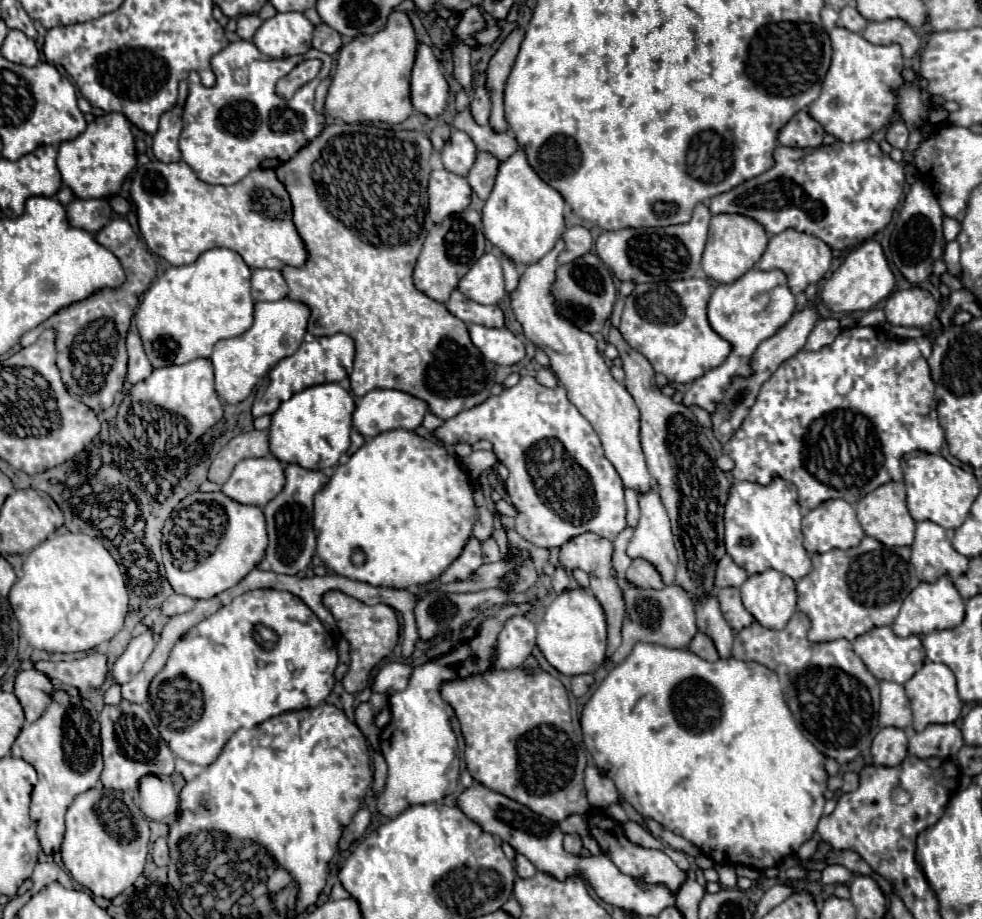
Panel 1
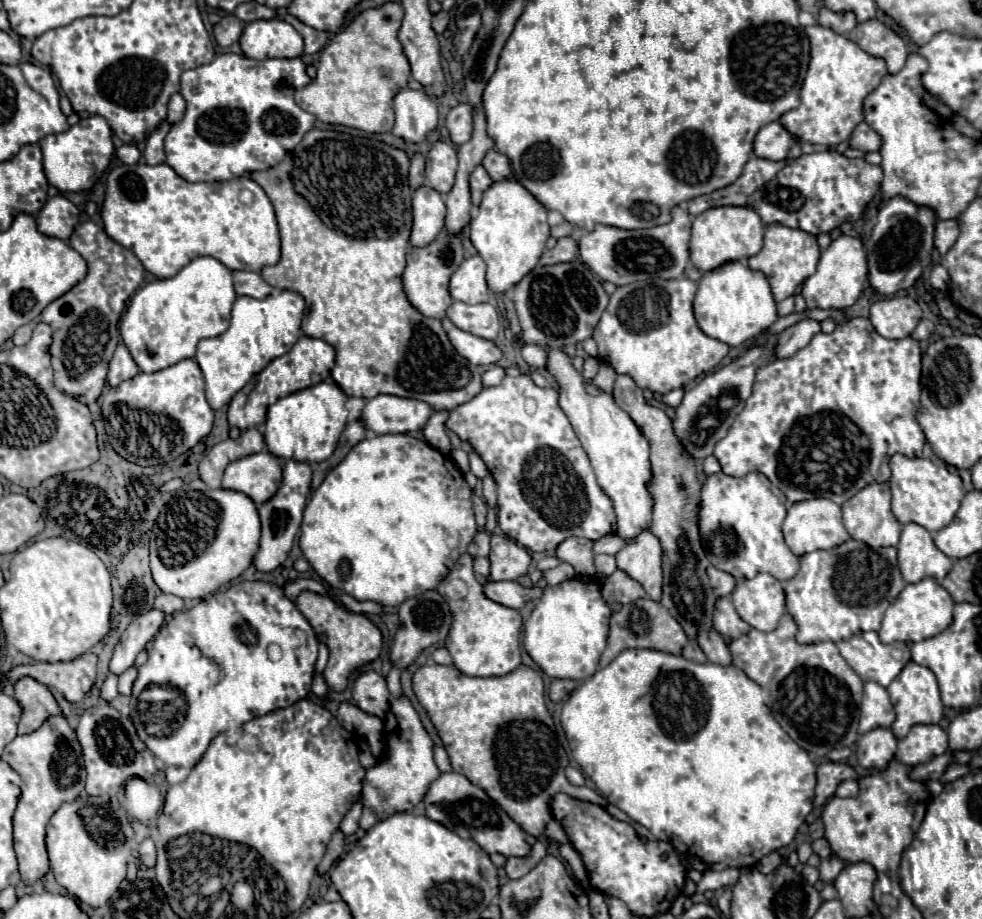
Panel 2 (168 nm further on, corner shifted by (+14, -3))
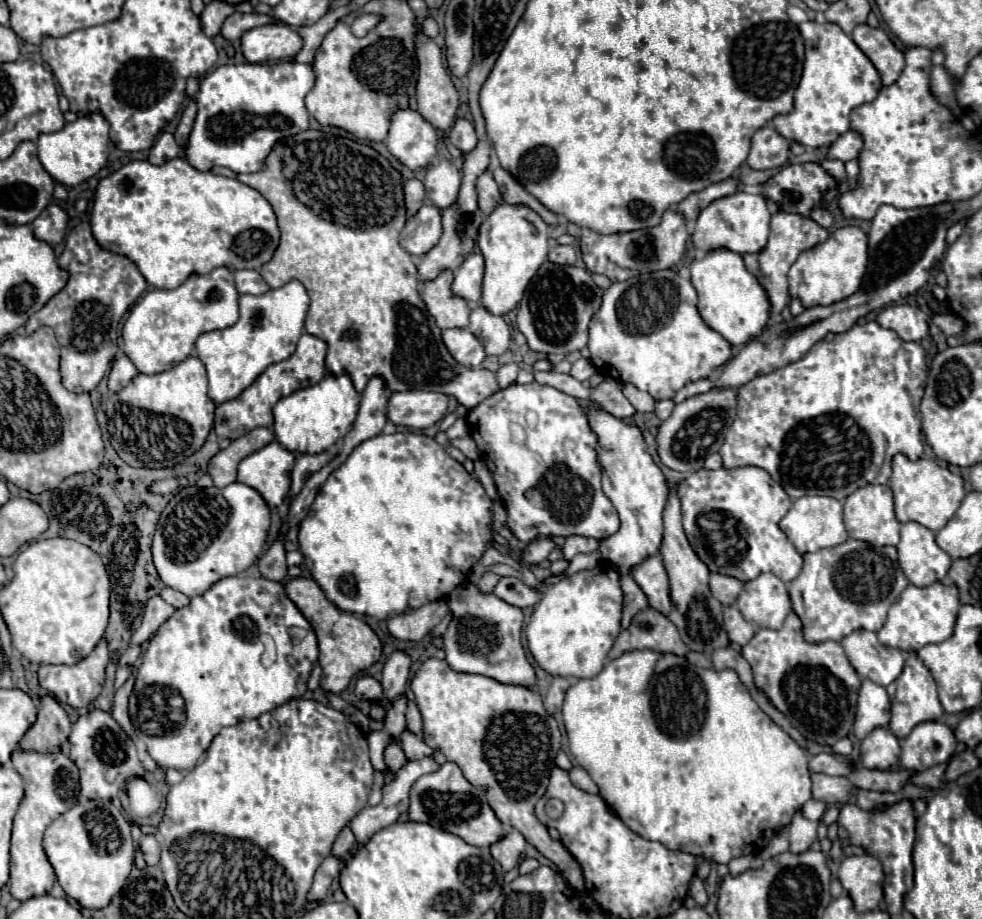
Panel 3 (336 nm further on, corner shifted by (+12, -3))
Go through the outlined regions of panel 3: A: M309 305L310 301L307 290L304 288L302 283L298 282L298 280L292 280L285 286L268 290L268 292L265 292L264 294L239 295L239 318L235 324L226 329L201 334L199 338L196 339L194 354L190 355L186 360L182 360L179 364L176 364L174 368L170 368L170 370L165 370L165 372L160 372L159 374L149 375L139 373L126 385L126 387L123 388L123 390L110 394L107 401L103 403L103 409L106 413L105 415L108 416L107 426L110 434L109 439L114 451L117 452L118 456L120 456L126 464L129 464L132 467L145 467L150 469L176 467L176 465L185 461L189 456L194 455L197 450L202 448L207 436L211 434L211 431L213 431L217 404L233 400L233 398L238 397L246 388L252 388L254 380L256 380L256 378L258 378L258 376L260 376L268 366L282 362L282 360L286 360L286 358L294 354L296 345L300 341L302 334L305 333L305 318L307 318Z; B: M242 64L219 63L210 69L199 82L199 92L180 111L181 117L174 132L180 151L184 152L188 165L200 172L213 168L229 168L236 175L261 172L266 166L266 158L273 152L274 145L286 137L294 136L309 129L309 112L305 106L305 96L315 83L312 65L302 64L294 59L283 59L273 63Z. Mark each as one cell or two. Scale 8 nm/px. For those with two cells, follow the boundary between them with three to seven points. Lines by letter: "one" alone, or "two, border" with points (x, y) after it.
A: two, border (194, 353), (205, 367), (207, 395), (216, 404)
B: two, border (194, 98), (196, 113), (187, 138), (181, 145)

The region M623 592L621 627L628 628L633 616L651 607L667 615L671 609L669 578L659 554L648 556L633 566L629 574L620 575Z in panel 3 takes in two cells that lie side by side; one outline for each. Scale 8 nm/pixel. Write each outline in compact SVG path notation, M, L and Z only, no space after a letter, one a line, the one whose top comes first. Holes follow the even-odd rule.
M659 554L648 556L640 564L633 566L630 574L646 593L649 607L667 615L671 609L670 587L661 556Z
M630 573L620 575L619 584L623 592L621 627L626 629L636 613L649 608L649 601Z

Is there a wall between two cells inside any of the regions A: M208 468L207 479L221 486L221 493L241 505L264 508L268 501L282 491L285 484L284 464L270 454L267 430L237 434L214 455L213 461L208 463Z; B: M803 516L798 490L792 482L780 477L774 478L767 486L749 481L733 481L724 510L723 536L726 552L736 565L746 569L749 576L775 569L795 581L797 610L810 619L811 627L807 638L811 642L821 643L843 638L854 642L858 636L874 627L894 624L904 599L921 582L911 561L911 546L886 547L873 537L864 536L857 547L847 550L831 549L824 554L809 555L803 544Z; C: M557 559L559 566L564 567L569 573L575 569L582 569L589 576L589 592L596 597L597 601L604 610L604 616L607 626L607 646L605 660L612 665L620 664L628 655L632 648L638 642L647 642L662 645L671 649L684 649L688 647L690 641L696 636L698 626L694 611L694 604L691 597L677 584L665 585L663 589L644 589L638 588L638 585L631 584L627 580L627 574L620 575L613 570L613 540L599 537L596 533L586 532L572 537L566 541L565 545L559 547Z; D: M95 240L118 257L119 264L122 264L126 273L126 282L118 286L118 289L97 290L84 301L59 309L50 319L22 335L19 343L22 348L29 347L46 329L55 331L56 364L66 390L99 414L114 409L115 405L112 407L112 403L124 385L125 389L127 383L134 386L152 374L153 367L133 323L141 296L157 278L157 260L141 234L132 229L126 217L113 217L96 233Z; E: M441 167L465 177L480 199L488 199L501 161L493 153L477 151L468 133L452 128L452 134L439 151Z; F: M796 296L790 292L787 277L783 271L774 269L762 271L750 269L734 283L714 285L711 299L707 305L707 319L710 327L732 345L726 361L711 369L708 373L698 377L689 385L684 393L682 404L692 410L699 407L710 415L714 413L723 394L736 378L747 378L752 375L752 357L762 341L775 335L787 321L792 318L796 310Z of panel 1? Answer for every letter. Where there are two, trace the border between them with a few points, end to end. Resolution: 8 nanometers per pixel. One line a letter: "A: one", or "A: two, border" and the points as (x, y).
A: two, border (269, 454), (242, 459), (220, 485)
B: two, border (810, 555), (810, 572), (795, 582)
C: two, border (616, 574), (624, 601), (624, 618), (620, 643), (611, 654), (610, 661)
D: two, border (132, 326), (126, 333), (124, 341), (128, 357), (125, 376), (126, 383)
E: two, border (477, 151), (475, 159), (465, 176)
F: one

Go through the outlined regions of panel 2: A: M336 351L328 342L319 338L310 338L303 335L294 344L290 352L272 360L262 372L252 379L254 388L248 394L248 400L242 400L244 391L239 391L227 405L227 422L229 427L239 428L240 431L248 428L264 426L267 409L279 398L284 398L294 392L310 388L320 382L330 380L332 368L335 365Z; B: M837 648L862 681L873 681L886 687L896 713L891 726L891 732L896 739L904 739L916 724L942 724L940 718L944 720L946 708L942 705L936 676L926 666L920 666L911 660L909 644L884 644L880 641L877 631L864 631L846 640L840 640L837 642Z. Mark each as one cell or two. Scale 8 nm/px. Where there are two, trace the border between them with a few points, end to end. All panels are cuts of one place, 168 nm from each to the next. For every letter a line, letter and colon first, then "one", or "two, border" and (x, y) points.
A: one
B: two, border (910, 658), (898, 673), (887, 687)

